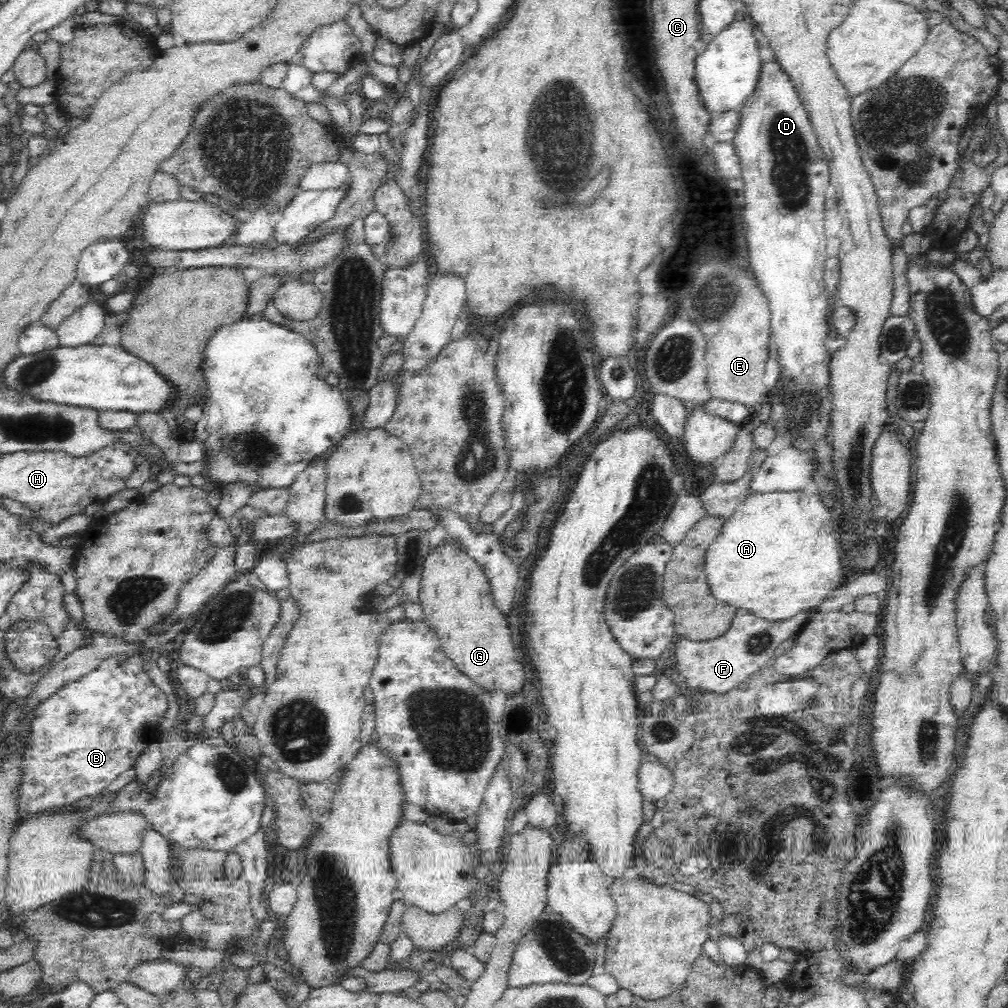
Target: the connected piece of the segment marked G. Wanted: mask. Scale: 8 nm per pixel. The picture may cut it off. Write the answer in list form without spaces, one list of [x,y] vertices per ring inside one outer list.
[[[446,540],[433,547],[425,559],[419,590],[419,603],[424,609],[423,623],[436,633],[456,670],[477,688],[489,696],[500,690],[507,700],[520,698],[526,688],[526,669],[520,660],[516,660],[506,613],[497,607],[482,567],[464,555],[460,547]]]

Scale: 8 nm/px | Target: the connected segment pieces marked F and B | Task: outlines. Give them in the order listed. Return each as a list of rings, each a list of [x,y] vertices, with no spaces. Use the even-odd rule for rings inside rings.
[[[736,610],[728,630],[716,640],[690,640],[677,637],[674,642],[676,670],[683,676],[683,689],[687,693],[706,691],[712,694],[725,694],[734,690],[773,660],[775,650],[789,638],[796,638],[812,618],[813,611],[799,612],[783,621],[767,621],[756,618],[744,610]]]
[[[130,653],[121,661],[119,656],[105,658],[96,670],[38,706],[19,792],[19,808],[25,815],[46,813],[52,806],[98,795],[121,774],[135,768],[145,748],[157,742],[157,727],[166,715],[169,701],[145,670],[150,660],[142,656]]]

